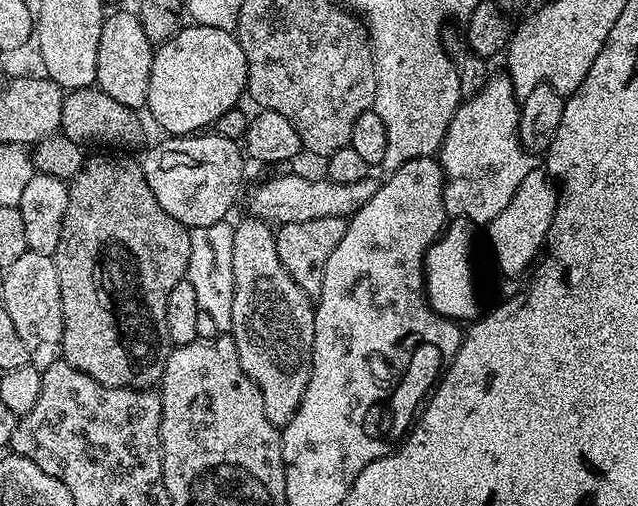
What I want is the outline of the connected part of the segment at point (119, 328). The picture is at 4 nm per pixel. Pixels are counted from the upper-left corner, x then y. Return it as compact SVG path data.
M102 155L99 159L87 158L83 162L82 168L75 173L73 179L69 180L68 186L70 196L68 197L68 209L64 209L64 225L60 229L60 245L56 245L52 256L60 281L60 302L63 305L61 358L68 365L80 369L80 373L100 381L100 385L105 387L153 388L161 380L166 368L166 359L172 350L164 313L168 309L168 293L172 293L176 281L186 278L188 257L190 256L190 232L184 224L176 221L176 217L171 217L169 213L164 213L164 209L160 209L160 201L156 201L152 189L148 189L148 181L142 172L142 164L137 158L113 159L110 155Z

